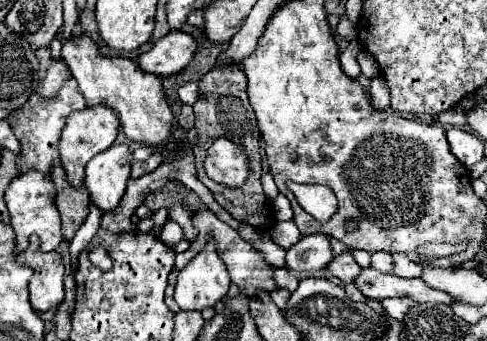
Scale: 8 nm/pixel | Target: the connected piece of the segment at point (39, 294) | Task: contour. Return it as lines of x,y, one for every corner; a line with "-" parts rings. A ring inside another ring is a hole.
32,236
28,248
18,254
18,264
34,270
30,278
30,304
36,312
46,312
64,300
64,266
58,252
42,252
38,244
38,238

